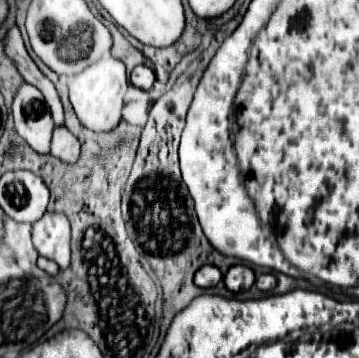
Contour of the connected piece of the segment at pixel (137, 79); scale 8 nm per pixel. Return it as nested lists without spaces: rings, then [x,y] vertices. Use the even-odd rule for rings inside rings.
[[[135,66],[131,72],[131,84],[141,88],[141,90],[149,90],[155,82],[155,74],[149,66]]]

